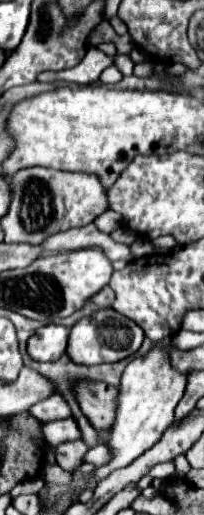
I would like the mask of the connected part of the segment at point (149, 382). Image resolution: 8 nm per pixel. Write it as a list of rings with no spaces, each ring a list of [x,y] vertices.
[[[173,340],[157,342],[145,356],[135,356],[123,370],[121,378],[121,390],[119,390],[119,404],[117,404],[117,420],[111,428],[109,436],[103,438],[103,442],[111,448],[113,460],[107,466],[101,466],[95,470],[95,478],[87,484],[87,490],[95,490],[95,486],[111,474],[115,468],[123,468],[131,464],[137,456],[141,456],[145,450],[149,450],[163,432],[173,424],[175,420],[175,406],[185,394],[187,386],[187,374],[179,374],[171,366],[171,348],[175,348]]]

